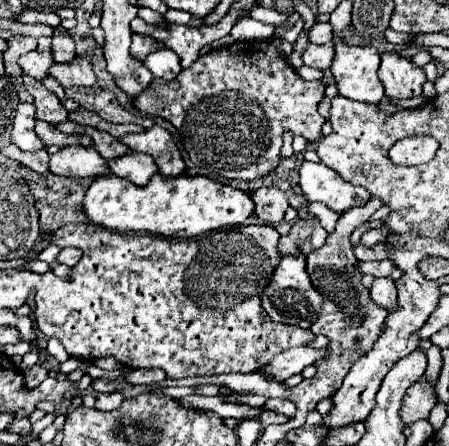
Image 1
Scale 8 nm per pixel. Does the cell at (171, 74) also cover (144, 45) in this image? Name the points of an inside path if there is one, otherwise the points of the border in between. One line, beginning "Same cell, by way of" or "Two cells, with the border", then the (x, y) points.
Two cells, with the border (144, 63), (148, 55), (151, 55), (153, 52), (168, 48)

